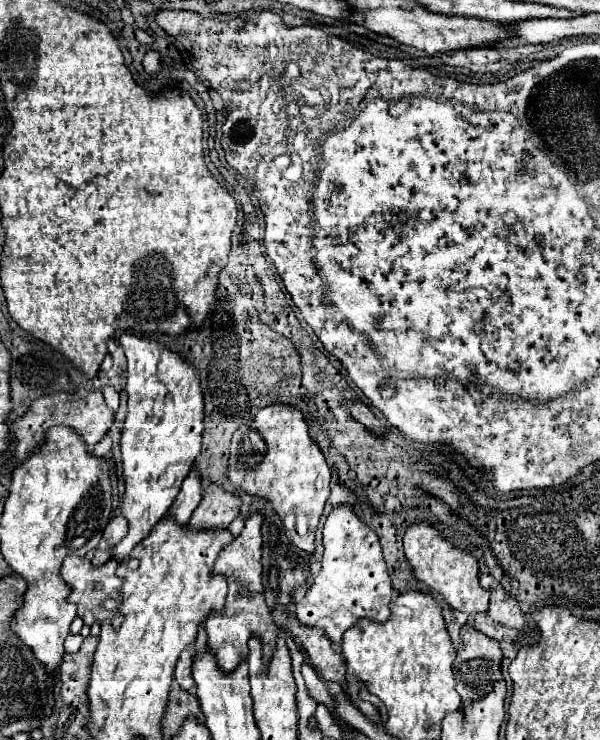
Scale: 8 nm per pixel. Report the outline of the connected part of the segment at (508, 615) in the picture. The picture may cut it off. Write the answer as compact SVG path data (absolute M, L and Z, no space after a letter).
M488 574L480 576L480 586L484 590L490 592L490 610L488 616L508 628L516 628L516 630L524 630L524 616L516 604L516 600Z

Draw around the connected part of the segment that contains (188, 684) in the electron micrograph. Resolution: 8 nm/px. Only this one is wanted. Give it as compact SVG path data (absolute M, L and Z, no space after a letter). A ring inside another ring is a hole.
M184 650L176 662L176 672L174 678L180 684L182 690L190 690L194 686L194 678L192 678L192 650Z

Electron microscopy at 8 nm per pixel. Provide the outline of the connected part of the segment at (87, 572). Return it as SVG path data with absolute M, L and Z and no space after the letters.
M90 551L84 556L84 558L78 558L78 556L68 556L62 564L62 578L64 582L70 586L70 596L68 596L68 602L74 602L78 606L78 616L84 620L86 626L92 626L94 622L112 622L114 626L118 626L118 600L120 600L120 586L122 586L122 578L116 576L116 568L118 568L118 562L114 560L108 560L106 564L94 568L90 564L92 555Z

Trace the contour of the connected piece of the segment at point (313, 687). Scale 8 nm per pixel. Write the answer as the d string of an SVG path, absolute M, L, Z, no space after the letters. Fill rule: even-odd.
M302 664L301 673L304 678L304 682L306 682L306 686L308 686L308 692L310 692L310 696L318 702L318 704L326 704L328 708L330 708L330 712L332 712L332 716L334 718L338 718L336 714L334 714L334 702L332 702L332 698L330 698L330 694L326 692L326 688L324 688L324 684L318 680L318 676L316 676L316 672L310 668L310 666L306 666L306 664Z

